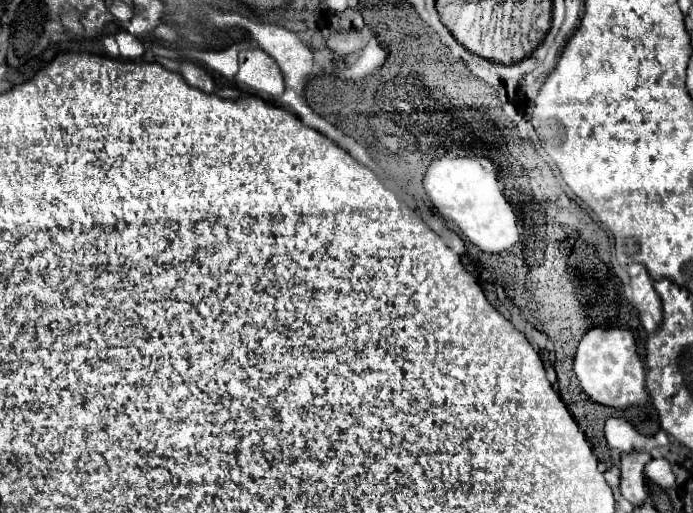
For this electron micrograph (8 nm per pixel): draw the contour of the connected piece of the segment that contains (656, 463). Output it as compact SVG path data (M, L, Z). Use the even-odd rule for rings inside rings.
M653 458L651 462L647 462L645 474L653 484L657 484L661 488L671 488L675 482L675 474L665 458Z

